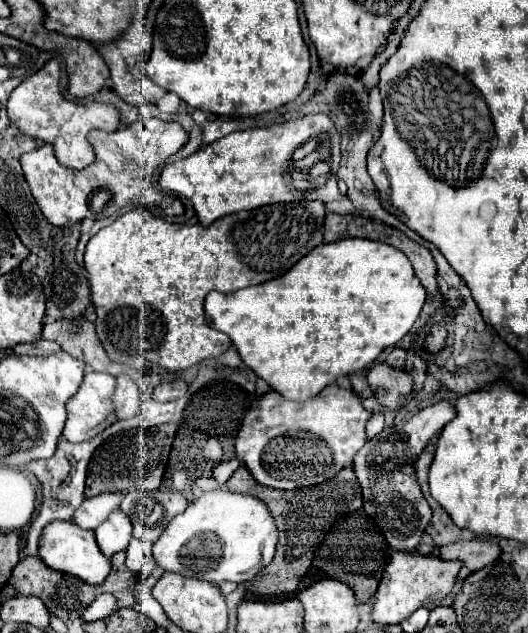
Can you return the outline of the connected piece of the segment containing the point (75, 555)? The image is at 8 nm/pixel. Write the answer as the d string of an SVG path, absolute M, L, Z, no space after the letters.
M51 522L51 526L43 530L43 538L39 542L39 556L49 568L77 576L87 584L101 584L111 570L111 560L105 558L97 548L95 534L75 526L75 522Z

